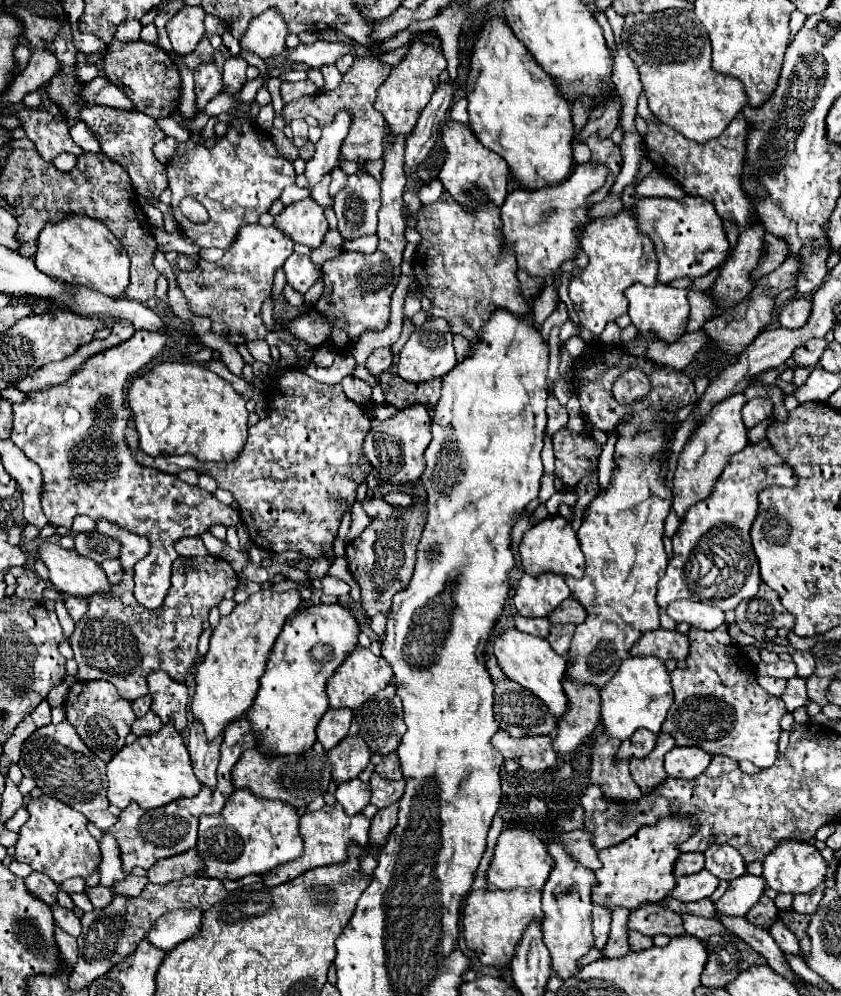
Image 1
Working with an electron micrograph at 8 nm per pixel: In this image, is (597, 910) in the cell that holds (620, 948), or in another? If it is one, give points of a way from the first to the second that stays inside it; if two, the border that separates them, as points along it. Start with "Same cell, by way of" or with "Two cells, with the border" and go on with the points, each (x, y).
Two cells, with the border (603, 950), (604, 945), (606, 945), (608, 939), (610, 938), (613, 910)

